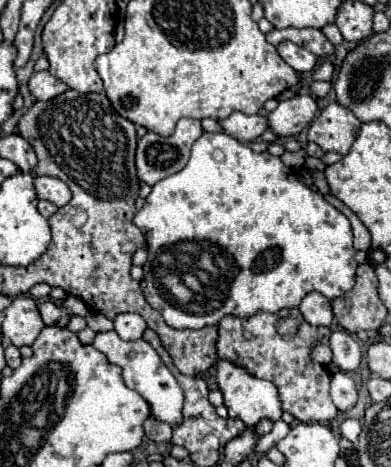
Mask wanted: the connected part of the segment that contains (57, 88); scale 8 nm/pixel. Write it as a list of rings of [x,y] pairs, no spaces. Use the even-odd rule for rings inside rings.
[[[50,71],[34,73],[28,81],[28,87],[30,87],[32,95],[40,101],[50,101],[52,97],[56,97],[68,89],[68,85],[64,81],[60,81],[58,77],[54,77]]]

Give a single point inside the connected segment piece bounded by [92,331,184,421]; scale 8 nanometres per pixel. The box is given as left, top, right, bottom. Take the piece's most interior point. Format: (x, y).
(142, 370)

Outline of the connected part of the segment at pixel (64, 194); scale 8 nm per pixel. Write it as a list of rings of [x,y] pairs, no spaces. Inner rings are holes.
[[[36,177],[34,185],[38,191],[38,197],[54,203],[56,207],[64,207],[72,199],[70,187],[56,177]]]

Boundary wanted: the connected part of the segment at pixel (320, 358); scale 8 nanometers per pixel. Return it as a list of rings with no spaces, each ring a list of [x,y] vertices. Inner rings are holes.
[[[316,345],[312,349],[312,359],[318,361],[318,363],[322,363],[322,365],[328,365],[332,361],[332,349],[330,349],[330,345]]]

